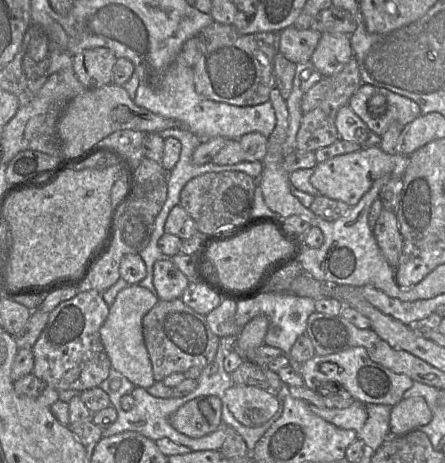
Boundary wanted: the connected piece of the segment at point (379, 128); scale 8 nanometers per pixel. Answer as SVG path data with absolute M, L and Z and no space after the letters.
M362 84L351 97L348 106L380 137L391 124L398 123L405 127L422 115L416 102L369 84Z

